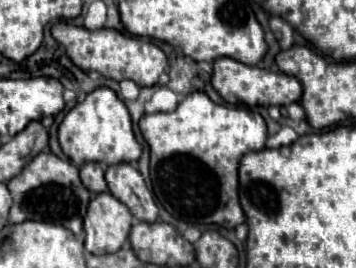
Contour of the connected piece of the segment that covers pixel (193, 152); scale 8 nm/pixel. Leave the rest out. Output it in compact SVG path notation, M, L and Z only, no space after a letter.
M206 93L186 95L176 111L144 115L138 123L142 137L150 145L150 179L158 203L176 219L188 223L216 223L234 229L244 223L244 211L238 201L238 161L248 151L264 149L266 123L260 113L243 106L212 103Z

